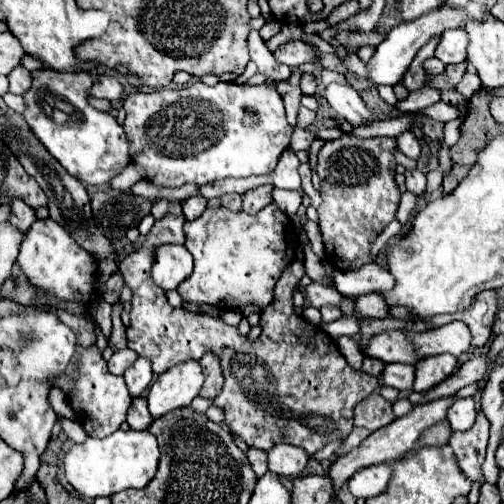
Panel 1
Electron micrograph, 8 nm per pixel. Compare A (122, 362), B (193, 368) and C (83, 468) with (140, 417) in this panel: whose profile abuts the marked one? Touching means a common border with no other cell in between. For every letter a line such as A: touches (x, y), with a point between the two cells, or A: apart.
A: apart
B: touches (149, 409)
C: touches (138, 429)

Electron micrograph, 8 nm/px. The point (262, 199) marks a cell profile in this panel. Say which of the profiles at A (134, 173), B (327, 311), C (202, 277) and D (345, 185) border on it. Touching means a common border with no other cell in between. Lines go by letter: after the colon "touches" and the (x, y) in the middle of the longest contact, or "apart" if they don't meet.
A: apart
B: apart
C: touches (258, 212)
D: apart

